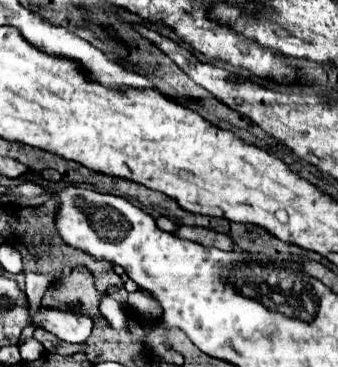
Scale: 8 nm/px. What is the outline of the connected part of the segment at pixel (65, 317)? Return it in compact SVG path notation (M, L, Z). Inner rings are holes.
M49 309L49 311L37 311L35 325L51 331L61 341L77 344L89 338L94 323L88 315L81 312Z

